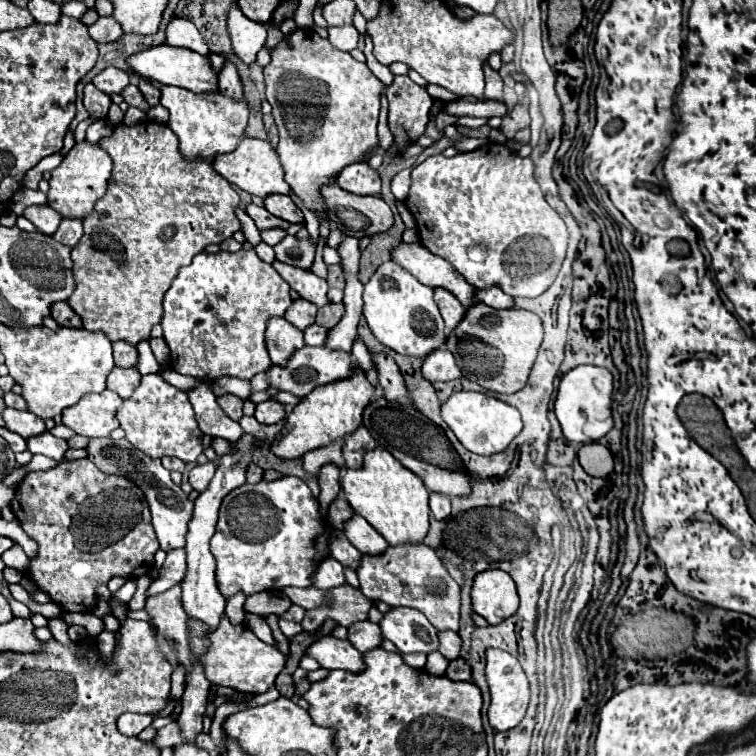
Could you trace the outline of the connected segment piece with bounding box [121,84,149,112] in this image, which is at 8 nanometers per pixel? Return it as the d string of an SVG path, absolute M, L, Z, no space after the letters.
M129 84L129 86L121 92L121 96L123 96L123 100L125 100L129 106L135 106L135 108L139 108L139 110L143 110L143 112L149 110L149 104L145 102L143 94L139 92L139 88L137 88L135 84Z

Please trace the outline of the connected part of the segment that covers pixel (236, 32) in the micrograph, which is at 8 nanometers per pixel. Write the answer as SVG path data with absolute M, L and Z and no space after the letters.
M231 6L227 14L227 30L229 30L235 54L243 62L253 64L257 60L257 52L265 46L265 40L267 40L265 26L249 20L237 6Z

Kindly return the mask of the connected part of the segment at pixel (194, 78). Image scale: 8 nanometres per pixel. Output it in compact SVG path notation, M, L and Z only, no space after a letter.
M169 44L153 46L153 48L147 48L147 50L139 52L139 54L133 54L133 58L129 58L129 64L133 66L133 70L139 76L161 82L161 84L167 84L167 86L179 86L179 88L191 90L195 94L219 92L217 70L213 70L209 58L201 56L197 52L189 52L187 48L173 48Z

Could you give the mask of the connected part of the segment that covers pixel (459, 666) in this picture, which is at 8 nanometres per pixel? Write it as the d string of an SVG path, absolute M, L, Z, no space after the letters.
M457 658L449 664L447 668L447 674L445 674L449 680L471 680L471 666L463 660L463 658Z

